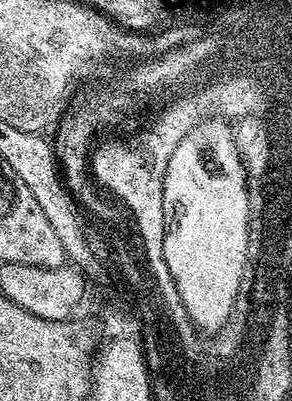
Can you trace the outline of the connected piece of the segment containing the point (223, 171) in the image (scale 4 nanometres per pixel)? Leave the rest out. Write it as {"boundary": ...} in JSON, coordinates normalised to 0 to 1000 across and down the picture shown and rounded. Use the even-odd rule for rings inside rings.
{"boundary":[[[705,324],[658,327],[630,349],[599,364],[592,387],[579,397],[575,416],[562,436],[562,631],[558,648],[568,653],[586,696],[606,711],[620,731],[620,751],[647,781],[654,803],[675,815],[695,805],[702,815],[747,815],[760,805],[767,786],[777,786],[791,748],[801,746],[808,708],[818,703],[818,678],[832,651],[836,626],[836,559],[846,544],[842,486],[832,479],[832,441],[818,406],[808,404],[805,372],[791,362],[791,349],[774,337],[726,339]]]}

